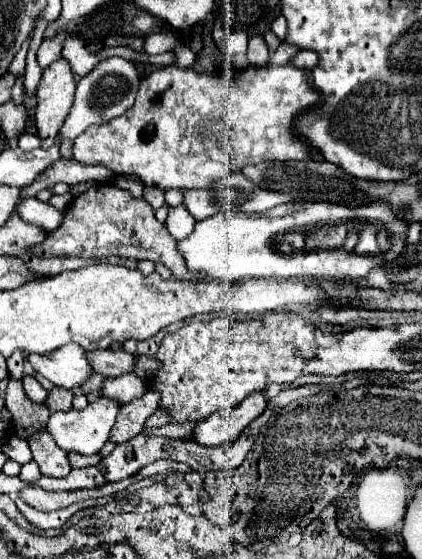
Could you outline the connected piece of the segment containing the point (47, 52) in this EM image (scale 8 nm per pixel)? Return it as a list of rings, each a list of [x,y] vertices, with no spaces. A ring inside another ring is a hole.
[[[63,31],[63,33],[55,35],[53,39],[41,43],[41,47],[39,47],[39,51],[37,51],[37,63],[39,63],[39,67],[47,67],[47,65],[51,65],[53,61],[61,59],[61,49],[63,49],[63,43],[65,43],[67,35],[69,35],[69,33]]]

